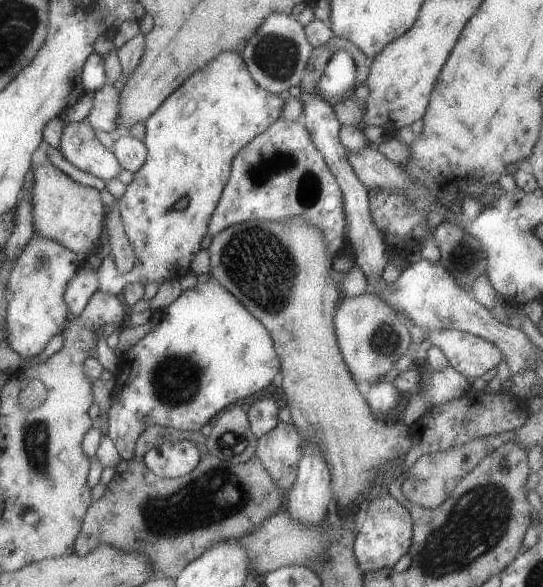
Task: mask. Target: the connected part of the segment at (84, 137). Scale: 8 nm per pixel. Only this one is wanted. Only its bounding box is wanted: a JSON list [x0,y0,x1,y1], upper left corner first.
[60,121,123,182]

